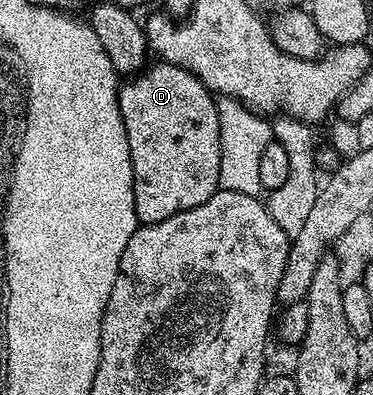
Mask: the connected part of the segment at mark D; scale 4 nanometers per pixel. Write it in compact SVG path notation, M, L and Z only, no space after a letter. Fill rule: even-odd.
M163 62L152 66L125 79L118 88L118 106L126 126L126 142L130 142L134 210L141 225L157 224L182 210L202 206L202 202L206 202L220 187L219 162L222 159L217 97L197 76L190 74L190 70Z

